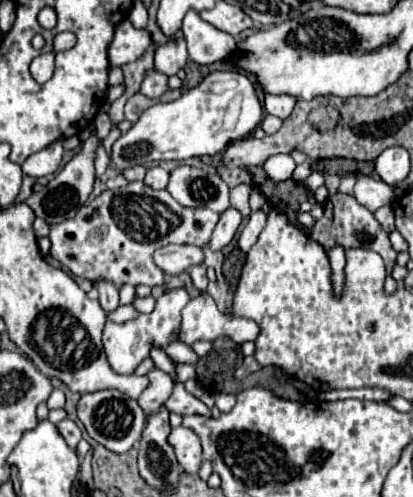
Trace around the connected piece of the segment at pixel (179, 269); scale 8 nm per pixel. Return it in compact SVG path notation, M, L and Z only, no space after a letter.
M167 245L157 249L157 253L153 255L153 261L169 275L181 275L183 271L189 271L193 265L201 265L203 259L203 249L193 245Z

